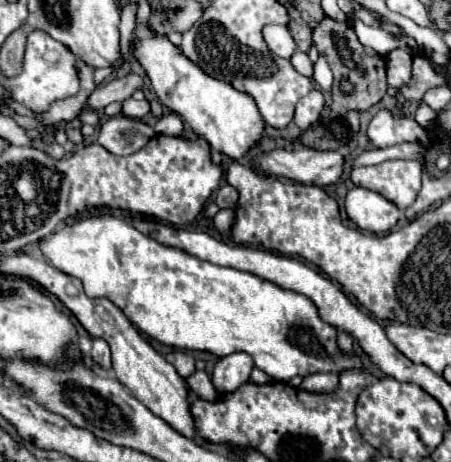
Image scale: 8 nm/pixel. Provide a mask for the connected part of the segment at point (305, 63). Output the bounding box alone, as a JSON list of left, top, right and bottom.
[291,52,313,76]

